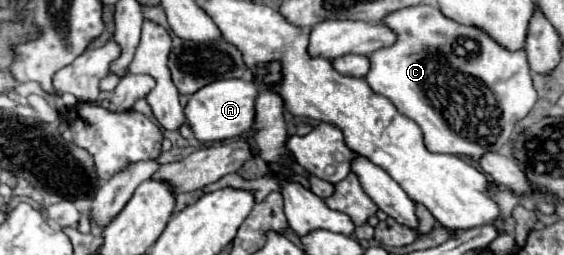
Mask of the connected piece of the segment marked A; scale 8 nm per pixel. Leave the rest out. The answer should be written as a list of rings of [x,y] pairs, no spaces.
[[[250,78],[216,80],[214,84],[200,88],[188,98],[184,116],[200,142],[220,142],[226,138],[236,138],[244,132],[254,130],[254,96],[258,96],[258,86]]]

